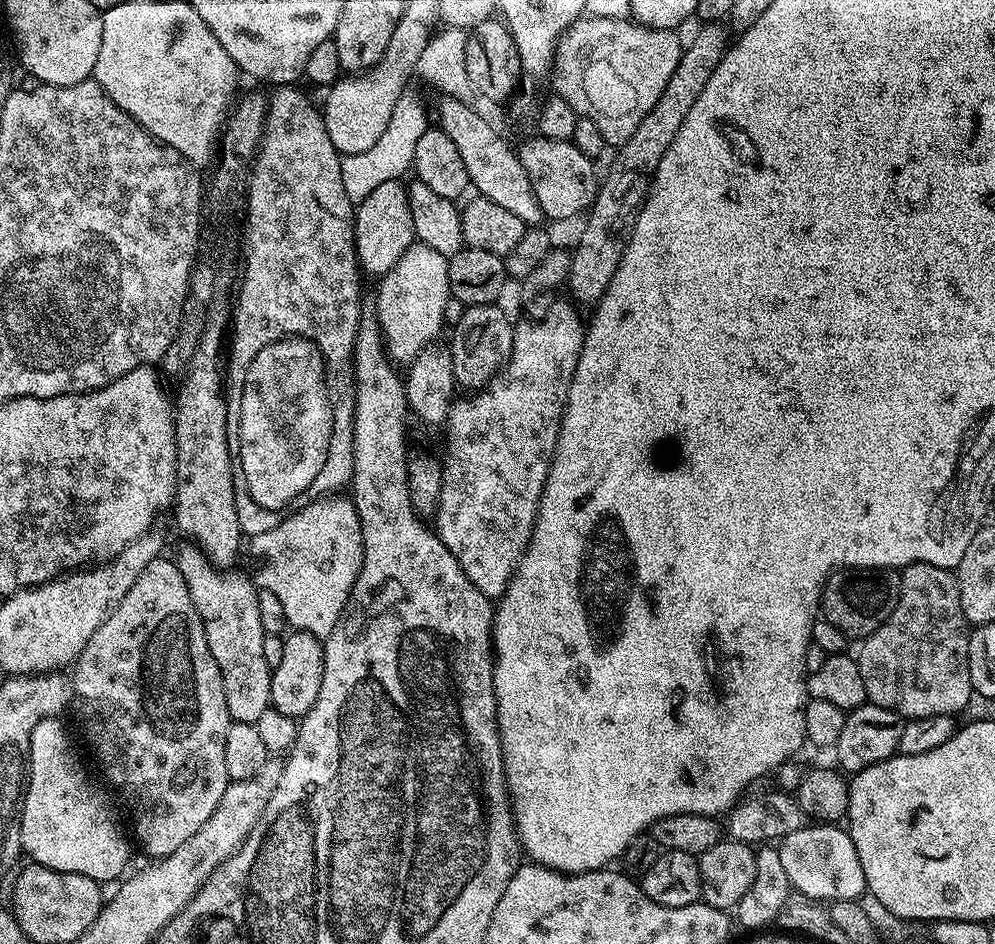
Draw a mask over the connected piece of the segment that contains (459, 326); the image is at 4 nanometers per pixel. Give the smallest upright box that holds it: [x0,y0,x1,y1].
[451,303,514,390]

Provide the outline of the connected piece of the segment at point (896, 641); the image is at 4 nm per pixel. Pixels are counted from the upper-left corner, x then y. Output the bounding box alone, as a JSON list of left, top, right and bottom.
[858,564,974,720]

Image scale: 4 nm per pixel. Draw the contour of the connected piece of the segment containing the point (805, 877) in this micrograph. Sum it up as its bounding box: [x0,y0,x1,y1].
[779,826,866,902]

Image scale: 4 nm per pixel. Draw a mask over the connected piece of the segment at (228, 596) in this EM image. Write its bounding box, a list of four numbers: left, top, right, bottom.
[174,542,272,724]

